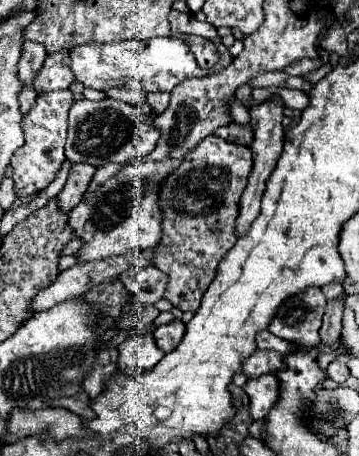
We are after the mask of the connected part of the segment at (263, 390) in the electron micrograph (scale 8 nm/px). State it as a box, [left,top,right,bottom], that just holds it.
[245,373,281,419]

